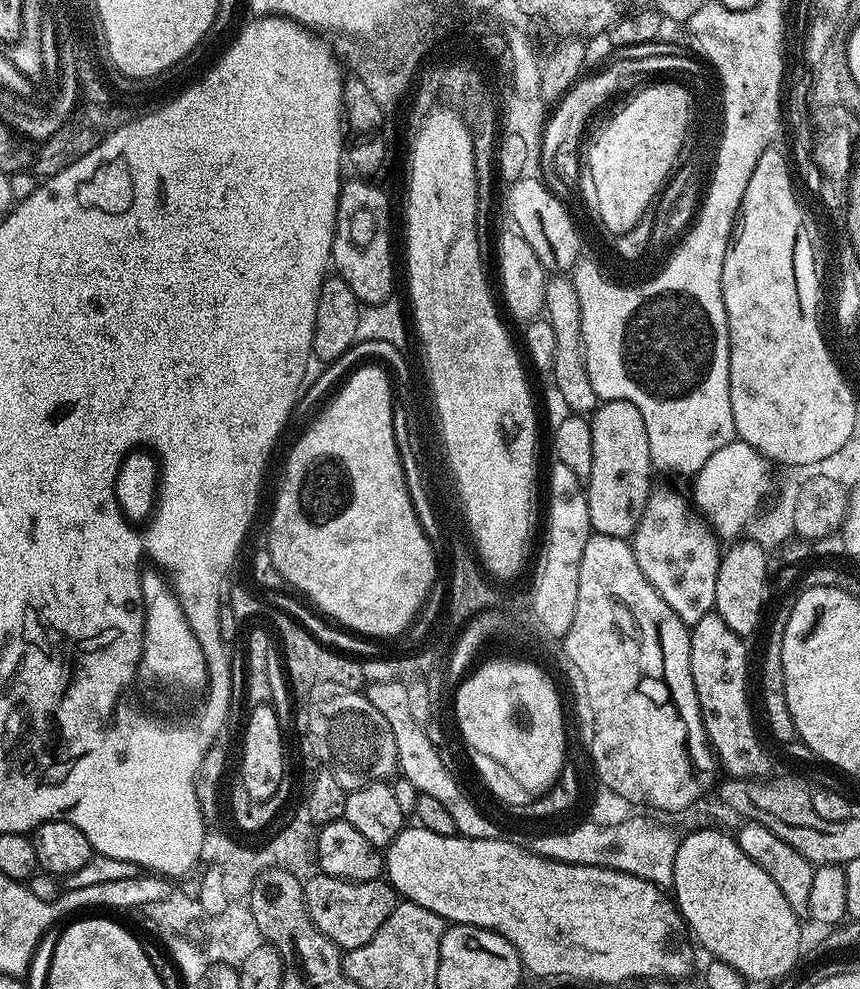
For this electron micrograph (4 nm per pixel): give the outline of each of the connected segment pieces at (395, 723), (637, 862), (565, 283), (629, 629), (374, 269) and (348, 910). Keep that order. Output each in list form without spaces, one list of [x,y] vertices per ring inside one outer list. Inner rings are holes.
[[[369,683],[366,695],[370,702],[374,702],[382,718],[390,722],[390,730],[394,730],[394,746],[398,746],[399,775],[409,779],[419,794],[430,794],[430,798],[442,802],[442,806],[446,806],[446,810],[450,813],[450,818],[454,818],[454,826],[459,835],[488,840],[488,834],[492,833],[492,828],[476,815],[475,808],[472,808],[468,800],[457,792],[456,785],[452,783],[452,777],[445,772],[443,765],[436,759],[435,752],[432,752],[427,740],[421,736],[420,729],[413,724],[412,716],[409,716],[408,700],[405,699],[402,691],[395,686],[386,686],[384,683]]]
[[[631,818],[618,826],[602,826],[598,822],[587,822],[569,832],[548,832],[548,839],[539,840],[538,853],[547,860],[561,860],[567,864],[585,864],[634,874],[646,882],[665,890],[671,889],[674,878],[674,858],[677,837],[672,837],[664,828],[655,828],[644,820]]]
[[[564,274],[549,275],[546,282],[546,298],[543,315],[554,326],[554,362],[550,369],[556,392],[562,403],[572,414],[591,414],[596,411],[598,401],[594,386],[590,386],[590,374],[586,374],[584,343],[582,342],[582,306],[578,306],[578,293],[571,279]]]
[[[593,534],[589,536],[586,542],[586,550],[582,550],[582,566],[578,570],[578,606],[574,606],[574,622],[570,622],[570,630],[562,638],[562,651],[568,656],[568,663],[574,669],[579,683],[582,685],[582,692],[588,695],[586,699],[586,708],[590,713],[590,724],[592,720],[592,764],[596,767],[596,776],[601,785],[611,788],[615,793],[620,794],[623,798],[629,800],[633,806],[639,806],[639,804],[645,804],[648,808],[657,808],[660,812],[677,812],[681,813],[683,810],[691,807],[701,799],[700,796],[708,787],[713,787],[716,772],[718,773],[718,761],[705,737],[704,723],[700,717],[700,707],[698,706],[698,694],[694,690],[694,678],[690,674],[690,628],[689,625],[684,624],[678,618],[678,614],[674,614],[674,610],[670,610],[670,606],[666,606],[666,602],[662,602],[662,598],[658,594],[658,590],[654,590],[654,586],[650,586],[650,582],[646,578],[646,574],[642,574],[642,570],[638,570],[638,562],[634,558],[632,553],[631,543],[627,539],[619,540],[613,536],[602,536],[599,534]]]
[[[349,186],[338,198],[336,229],[332,243],[331,263],[335,271],[354,290],[361,305],[381,304],[387,301],[392,292],[392,224],[388,221],[390,206],[385,195],[364,191],[362,186]]]
[[[315,875],[309,880],[303,881],[304,901],[308,907],[308,913],[314,926],[318,926],[318,930],[322,930],[322,934],[326,934],[326,938],[334,941],[336,947],[341,950],[366,946],[366,942],[370,942],[370,938],[374,938],[374,934],[378,934],[378,930],[382,930],[382,922],[386,922],[386,918],[390,918],[390,914],[394,914],[398,903],[398,893],[387,879],[358,882],[357,880],[343,880],[337,876]]]

